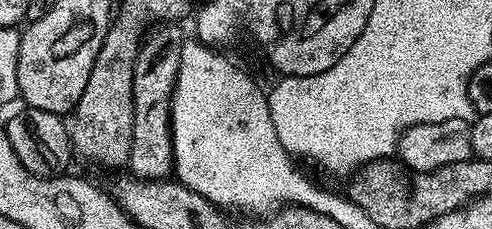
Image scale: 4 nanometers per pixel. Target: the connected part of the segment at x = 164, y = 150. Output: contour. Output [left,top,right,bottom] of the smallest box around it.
[127,23,187,181]

